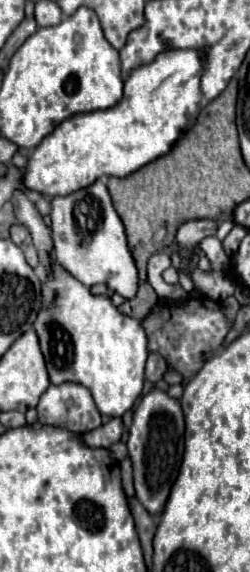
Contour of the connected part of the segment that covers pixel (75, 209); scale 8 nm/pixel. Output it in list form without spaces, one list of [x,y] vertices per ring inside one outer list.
[[[97,179],[93,185],[79,189],[75,193],[69,193],[65,197],[53,197],[51,199],[51,231],[53,231],[53,245],[55,245],[55,261],[77,281],[81,281],[85,287],[93,285],[107,285],[107,289],[119,293],[125,299],[133,299],[139,289],[139,275],[135,267],[135,259],[127,245],[127,235],[121,217],[113,209],[107,185],[103,179]]]

